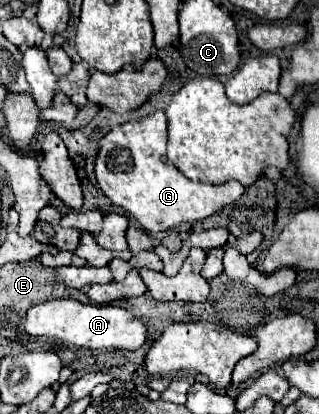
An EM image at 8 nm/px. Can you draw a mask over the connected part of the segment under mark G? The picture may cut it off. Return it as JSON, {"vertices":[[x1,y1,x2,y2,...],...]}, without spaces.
{"vertices":[[157,110,155,114,147,116,145,120,131,120,123,126,115,126,103,140,99,146,99,154,97,154,97,162,95,162,95,176,97,182,101,186,101,190,105,192,105,196,109,196,113,200,113,204,121,206,131,218,135,218,147,232,163,232,169,228,175,228,183,222,195,222,195,220,203,220,211,214,215,214,217,210,221,210,223,206,237,202,245,188,239,182,225,182,225,184,203,184,203,182,193,182,189,178,185,178,173,164,169,164,167,156,165,156,165,144,167,144,167,116,165,112]]}

